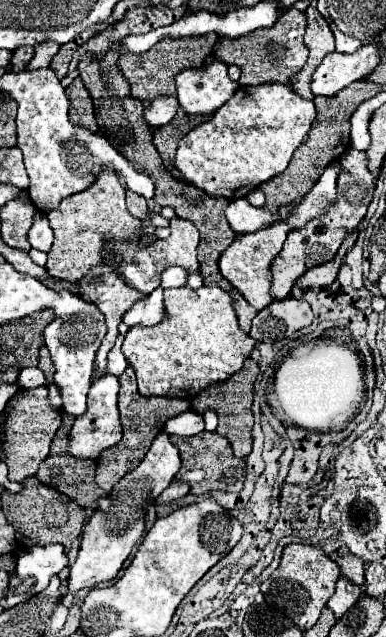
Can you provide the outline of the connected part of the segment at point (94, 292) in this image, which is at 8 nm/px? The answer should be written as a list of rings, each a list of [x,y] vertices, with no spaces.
[[[105,263],[95,267],[91,271],[91,275],[99,277],[99,281],[91,281],[89,277],[85,277],[79,283],[81,285],[79,295],[85,301],[95,303],[101,309],[101,313],[105,315],[107,335],[105,335],[101,347],[97,349],[97,357],[95,357],[95,375],[101,377],[101,375],[105,375],[107,353],[119,335],[117,325],[121,323],[121,315],[125,313],[125,309],[129,309],[129,305],[133,305],[133,301],[137,301],[137,297],[141,297],[141,293],[133,287],[127,287],[121,281],[121,277],[117,275],[117,271],[113,271]]]

